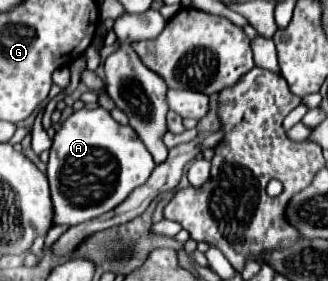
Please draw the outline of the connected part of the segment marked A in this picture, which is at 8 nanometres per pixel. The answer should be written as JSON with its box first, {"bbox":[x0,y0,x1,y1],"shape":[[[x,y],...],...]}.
{"bbox":[47,108,155,226],"shape":[[[83,108],[75,110],[57,130],[51,150],[49,150],[49,162],[47,162],[47,178],[51,186],[51,198],[53,198],[53,210],[55,210],[55,224],[67,224],[75,226],[79,222],[87,222],[91,218],[97,218],[115,206],[119,206],[137,186],[147,182],[151,176],[155,162],[135,130],[131,126],[117,124],[111,114],[105,108]]]}

